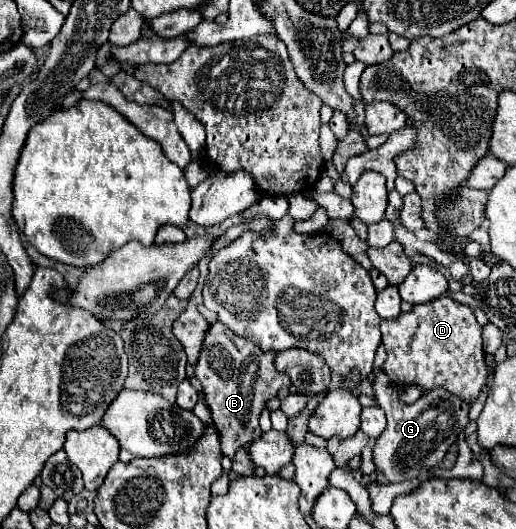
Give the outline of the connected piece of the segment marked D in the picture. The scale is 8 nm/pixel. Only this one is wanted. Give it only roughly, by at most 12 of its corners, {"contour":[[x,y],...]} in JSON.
{"contour":[[445,295],[381,321],[393,385],[467,403],[487,377],[471,307]]}

